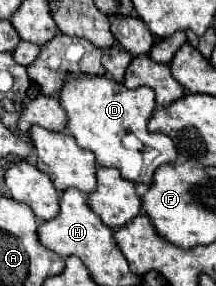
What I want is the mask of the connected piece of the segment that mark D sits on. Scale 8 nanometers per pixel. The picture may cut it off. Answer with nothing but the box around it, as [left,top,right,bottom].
[60,74,178,184]

